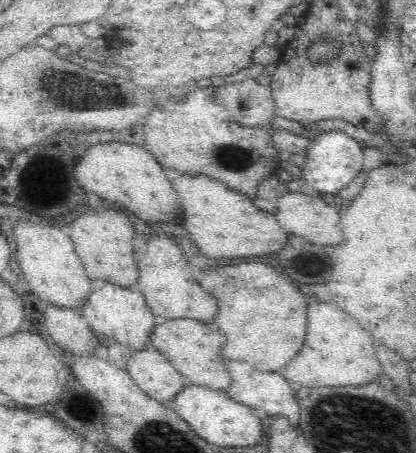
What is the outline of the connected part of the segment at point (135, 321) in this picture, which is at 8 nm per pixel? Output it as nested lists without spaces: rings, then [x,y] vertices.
[[[104,282],[100,288],[88,294],[88,300],[82,308],[82,316],[96,334],[106,334],[124,345],[128,344],[134,350],[142,350],[144,346],[149,346],[150,334],[154,328],[154,314],[146,306],[146,300],[140,292]]]

